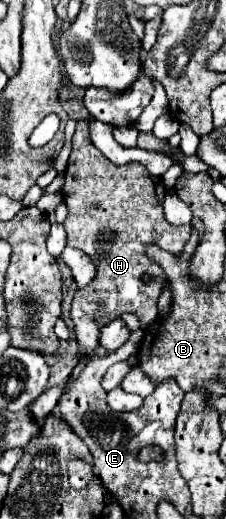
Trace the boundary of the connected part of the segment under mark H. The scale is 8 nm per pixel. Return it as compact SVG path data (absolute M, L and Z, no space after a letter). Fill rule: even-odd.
M86 120L78 122L64 178L62 194L68 206L64 228L68 234L68 246L82 248L98 264L98 276L86 288L78 288L72 302L72 322L78 336L78 348L80 354L86 356L98 348L98 332L102 326L124 312L136 314L142 330L156 320L158 298L168 276L162 266L146 254L146 246L154 244L180 256L192 234L192 226L166 224L162 212L166 188L162 180L152 176L140 162L116 166L106 160L106 156L90 144ZM144 276L150 276L154 282L144 282Z

